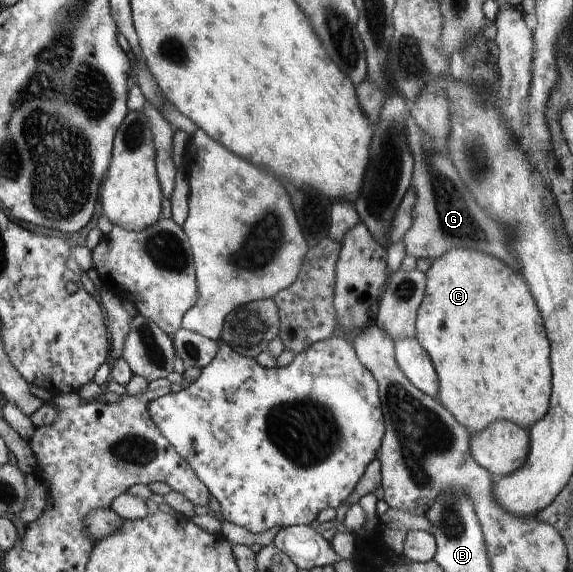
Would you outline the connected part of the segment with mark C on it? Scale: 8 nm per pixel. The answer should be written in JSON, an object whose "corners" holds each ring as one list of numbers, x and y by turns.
{"corners":[[457,247,450,249,441,258,432,261,431,267,425,272,426,274,426,297,423,298,422,305,418,309,417,317,417,338,427,350,427,355,434,362,434,367,439,367,438,379,441,387,437,399,446,407,458,420,463,423,463,427,469,429,471,435,485,427,489,427,493,421,511,421,511,423,519,423,519,427,531,428,533,423,541,421,545,417,549,409,549,395,551,395,551,367,549,367,549,341,545,337,545,329,543,329,543,321,539,317,535,299,531,297,521,273,511,267,507,267,507,263,497,259,489,253,481,251,473,251,467,247]]}

